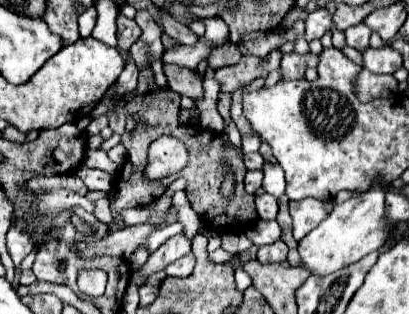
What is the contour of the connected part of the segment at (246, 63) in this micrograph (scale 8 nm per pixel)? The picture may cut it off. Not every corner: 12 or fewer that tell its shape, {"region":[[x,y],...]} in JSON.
{"region":[[282,51],[266,59],[242,56],[214,77],[221,92],[232,94],[280,65]]}

